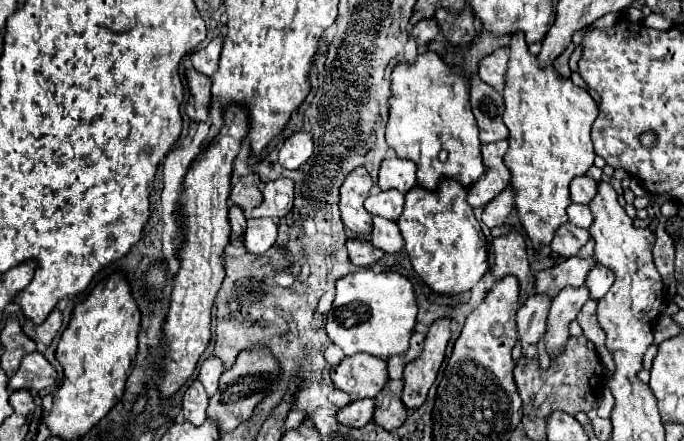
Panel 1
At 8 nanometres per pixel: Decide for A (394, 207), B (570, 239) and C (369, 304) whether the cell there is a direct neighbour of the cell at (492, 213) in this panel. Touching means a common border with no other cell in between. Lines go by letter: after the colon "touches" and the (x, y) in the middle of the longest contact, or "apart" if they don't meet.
A: apart
B: apart
C: apart

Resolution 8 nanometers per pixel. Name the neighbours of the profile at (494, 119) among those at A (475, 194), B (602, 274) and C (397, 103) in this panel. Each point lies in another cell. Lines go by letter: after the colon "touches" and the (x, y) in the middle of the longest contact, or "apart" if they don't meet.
A: touches (493, 141)
B: apart
C: touches (473, 113)

